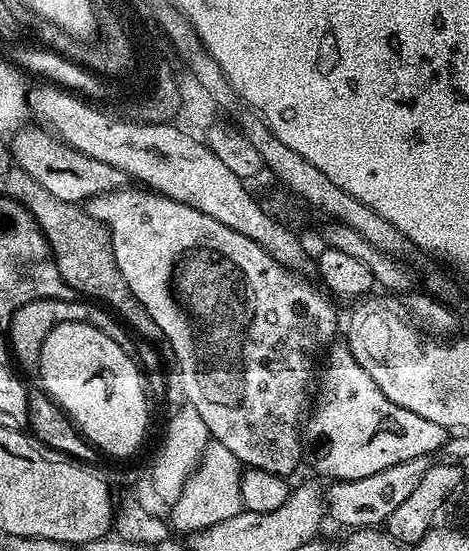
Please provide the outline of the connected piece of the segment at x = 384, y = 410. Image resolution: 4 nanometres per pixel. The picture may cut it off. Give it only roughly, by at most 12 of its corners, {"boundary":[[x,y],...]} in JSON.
{"boundary":[[331,343],[304,423],[327,480],[441,452],[448,428],[390,401]]}

